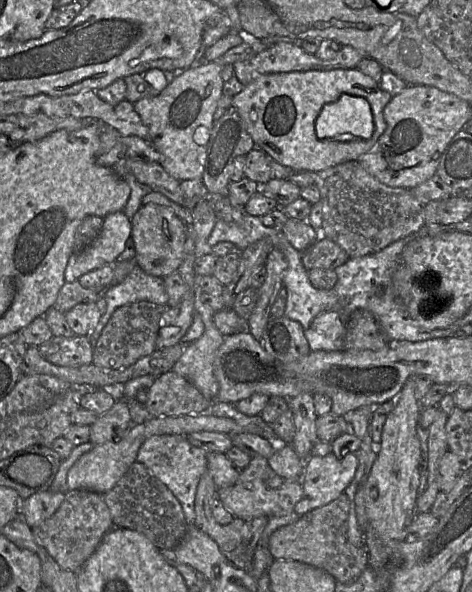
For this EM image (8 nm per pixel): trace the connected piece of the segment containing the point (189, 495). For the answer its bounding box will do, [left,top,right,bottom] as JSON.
[136,434,208,526]

